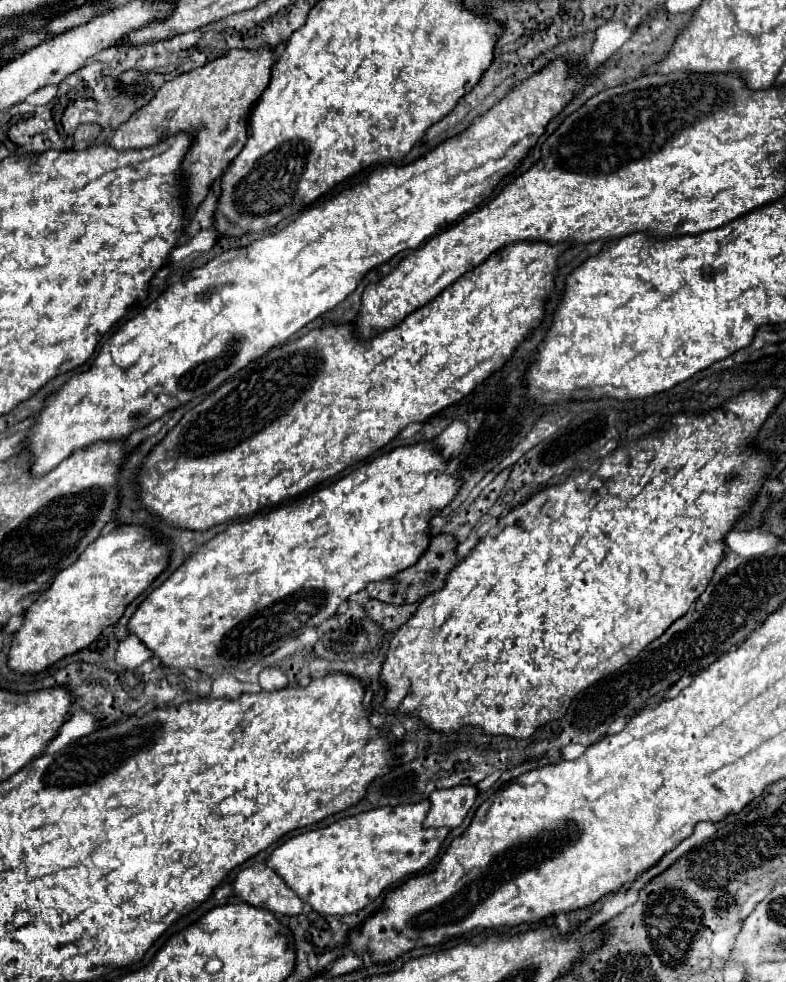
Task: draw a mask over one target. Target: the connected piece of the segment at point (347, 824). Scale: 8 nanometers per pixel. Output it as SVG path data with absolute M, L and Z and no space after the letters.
M422 800L416 804L402 804L402 806L386 806L386 808L376 808L370 812L362 812L350 818L342 818L326 828L310 830L298 836L292 836L284 844L280 844L272 856L268 858L268 866L278 872L284 882L298 894L310 908L322 914L354 914L362 908L366 908L370 902L374 902L382 890L386 890L390 884L418 874L426 870L426 866L438 856L438 850L448 836L452 828L424 828L424 818L428 814L430 802Z

